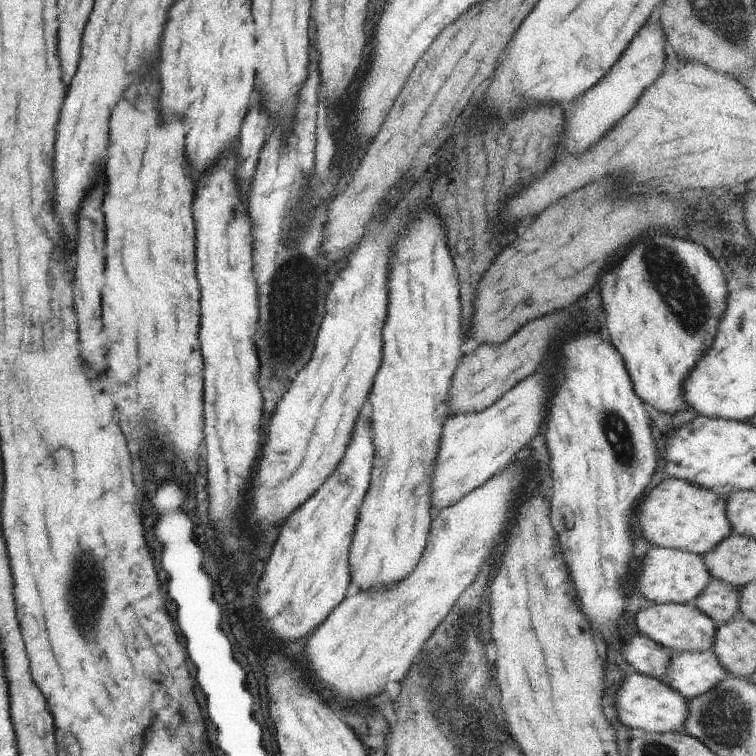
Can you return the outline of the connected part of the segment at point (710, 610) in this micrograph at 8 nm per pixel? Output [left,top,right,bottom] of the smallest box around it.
[692,579,739,627]

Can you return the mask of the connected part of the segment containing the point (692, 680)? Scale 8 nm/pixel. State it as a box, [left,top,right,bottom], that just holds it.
[664,649,726,700]

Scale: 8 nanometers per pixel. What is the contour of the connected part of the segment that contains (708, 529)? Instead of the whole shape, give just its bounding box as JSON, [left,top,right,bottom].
[636,478,732,555]

